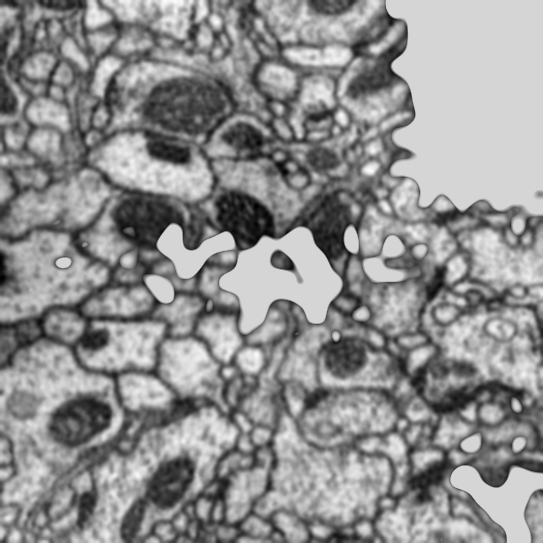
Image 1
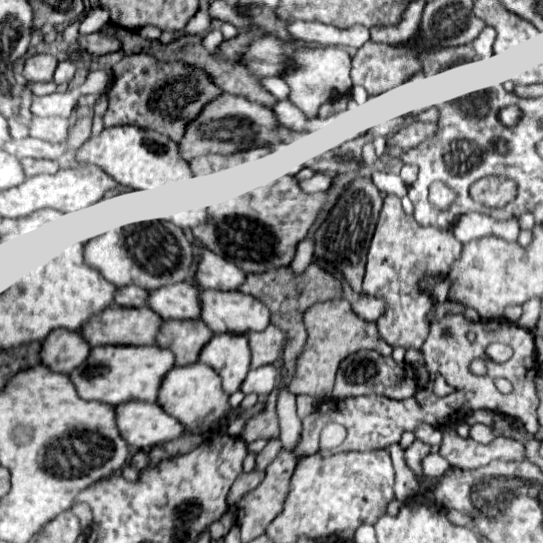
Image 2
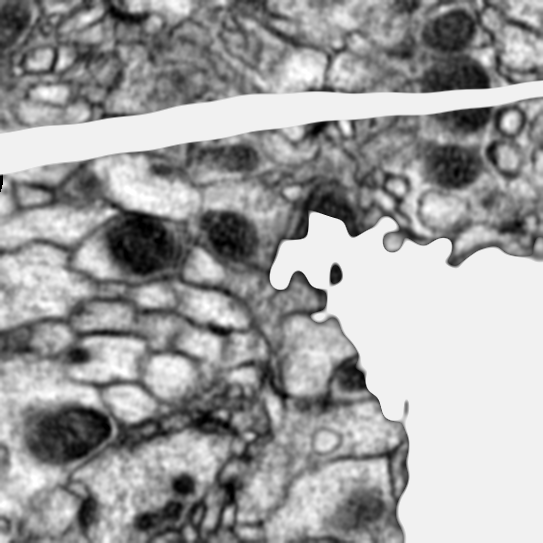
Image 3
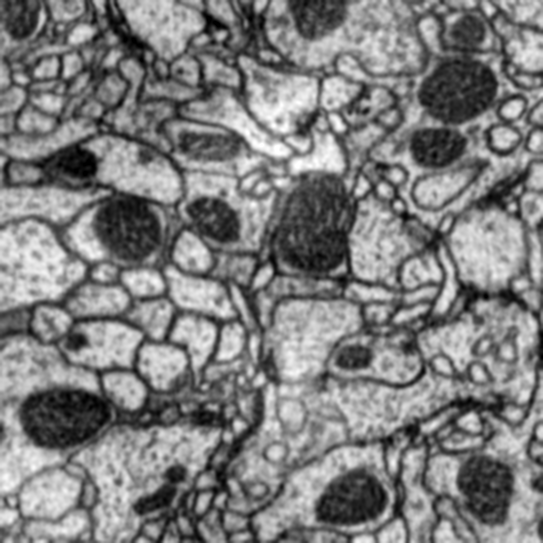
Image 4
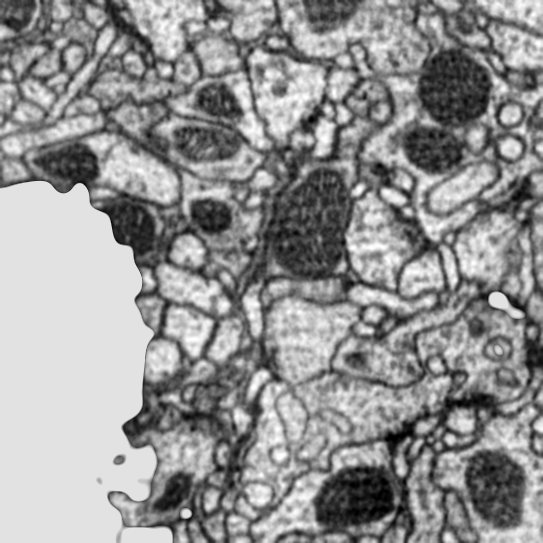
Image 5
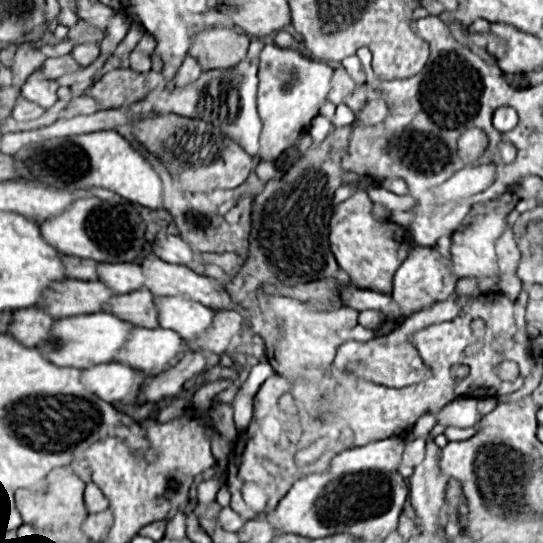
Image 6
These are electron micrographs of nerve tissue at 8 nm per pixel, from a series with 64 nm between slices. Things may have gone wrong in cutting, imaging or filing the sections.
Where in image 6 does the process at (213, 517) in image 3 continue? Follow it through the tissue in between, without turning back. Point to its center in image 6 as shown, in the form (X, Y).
(207, 491)

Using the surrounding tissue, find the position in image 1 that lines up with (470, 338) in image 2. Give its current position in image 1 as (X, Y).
(470, 316)

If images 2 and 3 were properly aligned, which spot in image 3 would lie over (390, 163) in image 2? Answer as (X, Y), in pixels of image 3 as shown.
(372, 174)

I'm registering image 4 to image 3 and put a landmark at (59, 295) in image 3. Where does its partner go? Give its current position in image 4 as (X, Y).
(60, 276)

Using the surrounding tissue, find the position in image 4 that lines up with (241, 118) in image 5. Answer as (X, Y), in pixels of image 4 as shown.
(233, 123)

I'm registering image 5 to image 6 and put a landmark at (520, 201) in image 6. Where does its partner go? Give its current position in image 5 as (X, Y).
(525, 197)

